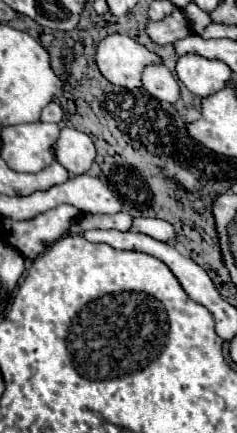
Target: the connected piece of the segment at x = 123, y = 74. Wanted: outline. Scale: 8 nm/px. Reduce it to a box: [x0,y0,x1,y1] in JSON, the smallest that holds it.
[95,37,159,91]

